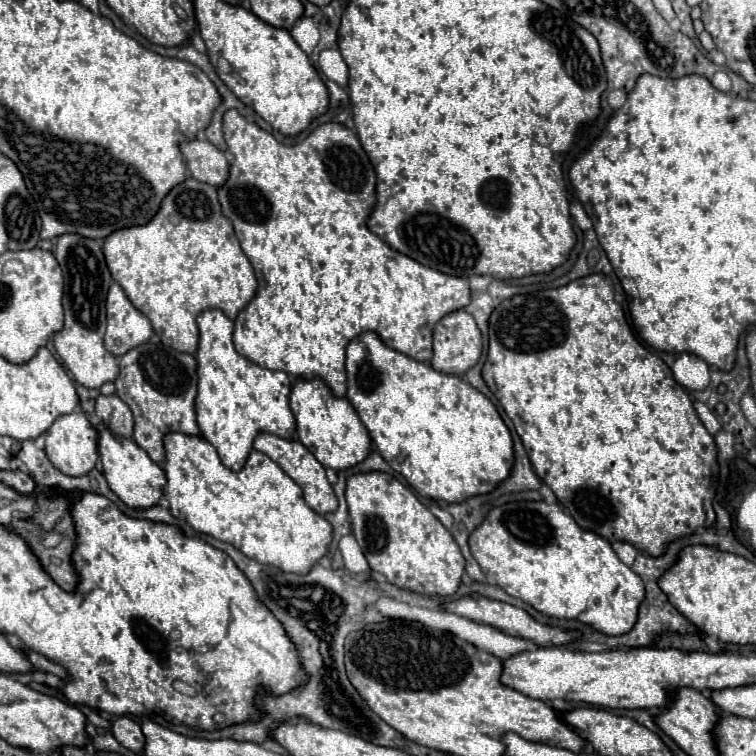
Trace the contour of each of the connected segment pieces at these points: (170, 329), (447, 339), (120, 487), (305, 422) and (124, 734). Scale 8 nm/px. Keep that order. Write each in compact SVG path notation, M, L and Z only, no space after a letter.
M188 176L184 182L176 184L162 200L160 210L144 226L130 226L114 230L104 238L104 258L112 274L112 280L122 286L130 302L148 316L154 332L160 336L162 344L194 354L198 348L198 326L196 316L204 310L218 308L230 320L252 300L256 292L256 276L250 266L250 260L242 252L238 238L232 230L228 218L220 214L220 204L216 188Z
M466 310L446 314L434 328L434 356L432 368L464 376L472 368L482 352L482 334L474 318Z
M98 424L96 430L98 430L98 454L110 490L130 508L150 508L158 504L162 496L162 486L166 484L164 470L156 462L152 462L150 456L132 438L112 434L104 424Z
M298 378L290 390L290 408L296 418L296 434L318 460L322 460L324 468L342 470L362 462L370 452L370 434L364 424L358 420L348 398L338 398L328 388L322 378Z
M120 716L116 720L112 720L112 734L114 738L128 750L132 752L140 752L142 744L144 744L144 736L140 730L140 724L128 716Z

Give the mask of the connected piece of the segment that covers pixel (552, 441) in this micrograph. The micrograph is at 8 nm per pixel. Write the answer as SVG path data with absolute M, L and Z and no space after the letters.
M590 274L578 280L572 280L560 288L538 290L538 294L518 294L504 300L490 316L490 344L488 344L488 358L482 368L482 378L492 390L492 394L502 404L504 412L512 420L524 450L532 462L534 472L542 482L546 482L552 492L556 494L562 508L582 526L598 532L598 536L614 542L630 542L638 550L646 552L648 556L664 554L668 542L676 540L678 536L690 534L698 526L712 526L716 514L712 510L712 478L716 480L718 464L716 464L716 444L714 436L708 434L704 424L700 422L690 396L682 390L682 386L674 380L670 368L650 350L646 350L632 334L624 310L614 300L612 280L608 284L608 276L604 274Z

